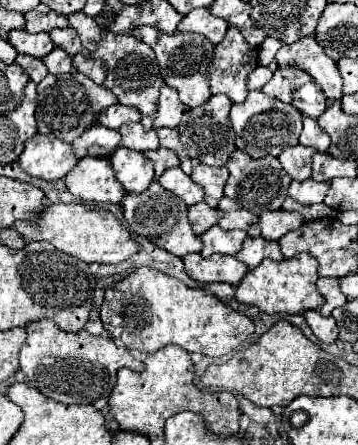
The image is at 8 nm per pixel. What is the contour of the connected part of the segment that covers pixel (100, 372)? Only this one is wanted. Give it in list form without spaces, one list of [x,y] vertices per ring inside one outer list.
[[[39,319],[27,323],[25,331],[27,341],[19,353],[19,369],[27,375],[31,387],[59,403],[95,403],[97,399],[107,397],[113,389],[117,369],[143,369],[143,363],[135,359],[121,341],[91,335],[85,329],[79,333],[67,333],[61,331],[53,321]]]

